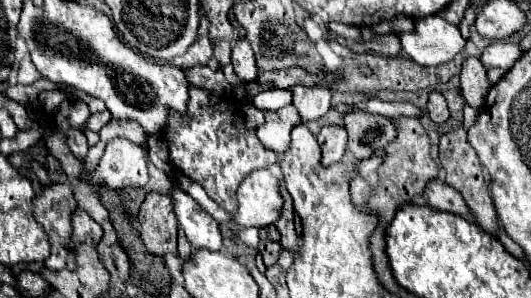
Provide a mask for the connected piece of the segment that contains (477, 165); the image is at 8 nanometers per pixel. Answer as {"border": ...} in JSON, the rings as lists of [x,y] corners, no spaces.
{"border":[[[465,106],[465,120],[463,124],[453,130],[453,132],[447,132],[441,136],[439,140],[439,160],[441,160],[441,166],[445,168],[445,182],[455,188],[457,192],[461,192],[465,204],[469,206],[469,212],[471,216],[475,218],[475,222],[485,228],[485,232],[491,232],[491,234],[497,234],[499,232],[499,220],[497,220],[497,214],[495,214],[495,206],[493,206],[493,200],[489,196],[489,184],[487,184],[487,176],[485,176],[485,170],[475,154],[475,150],[471,148],[469,140],[467,140],[467,130],[469,126],[475,124],[479,112],[471,106]]]}

